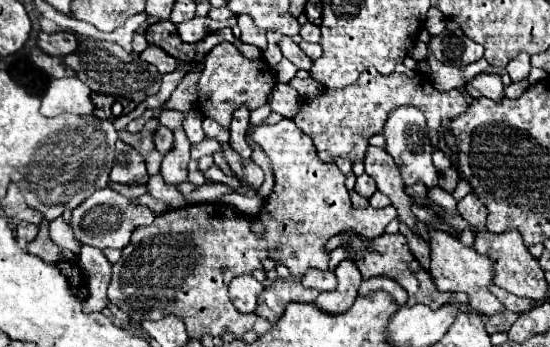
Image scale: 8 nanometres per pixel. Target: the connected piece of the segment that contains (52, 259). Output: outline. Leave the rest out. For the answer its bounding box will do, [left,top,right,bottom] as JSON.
[26,220,62,264]

